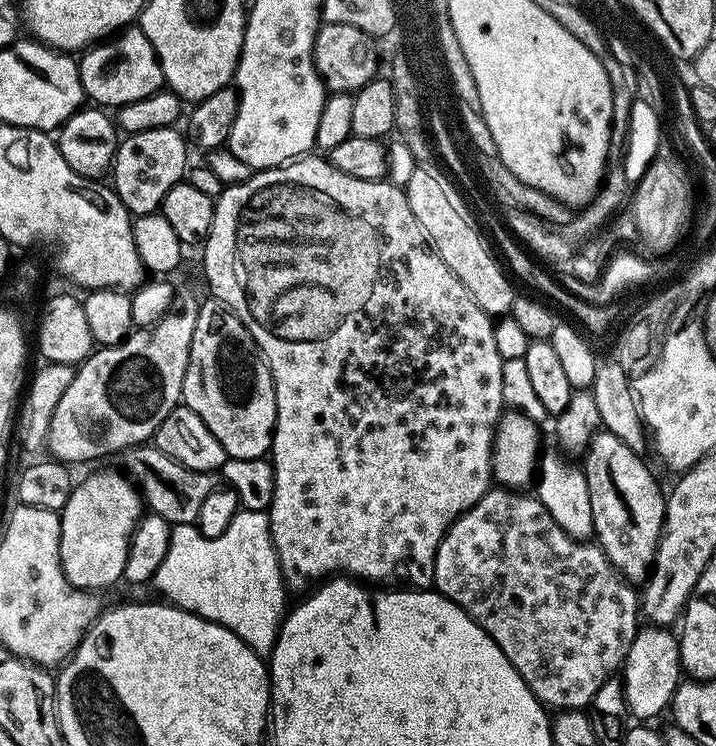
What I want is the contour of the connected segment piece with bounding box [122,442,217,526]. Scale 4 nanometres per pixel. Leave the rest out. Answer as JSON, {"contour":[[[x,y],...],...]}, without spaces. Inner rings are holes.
{"contour":[[[148,442],[124,449],[122,459],[123,471],[136,485],[149,513],[160,516],[169,526],[196,524],[199,521],[204,503],[211,498],[216,488],[217,477],[213,473],[190,470]]]}

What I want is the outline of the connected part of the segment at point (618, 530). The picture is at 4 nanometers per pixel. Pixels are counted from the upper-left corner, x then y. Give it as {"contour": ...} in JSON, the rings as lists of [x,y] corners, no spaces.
{"contour":[[[596,430],[582,456],[586,486],[590,486],[590,510],[594,510],[595,543],[633,586],[643,585],[652,570],[652,560],[664,530],[666,499],[640,455],[637,449],[626,446],[622,438],[605,430]]]}

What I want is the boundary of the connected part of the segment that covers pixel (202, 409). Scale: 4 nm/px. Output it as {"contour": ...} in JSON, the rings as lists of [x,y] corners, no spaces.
{"contour":[[[208,298],[200,304],[194,322],[194,338],[190,342],[186,378],[182,382],[182,404],[206,422],[206,430],[222,442],[222,450],[226,450],[230,458],[258,460],[271,453],[272,431],[276,425],[276,384],[250,330],[242,326],[240,319],[221,300]]]}

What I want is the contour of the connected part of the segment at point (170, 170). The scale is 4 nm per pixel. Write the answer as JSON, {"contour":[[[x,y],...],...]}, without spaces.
{"contour":[[[179,127],[155,128],[154,130],[142,130],[125,135],[119,141],[116,149],[116,159],[112,161],[110,169],[110,184],[116,189],[118,198],[127,206],[129,213],[133,217],[145,216],[157,211],[163,205],[166,194],[174,190],[174,186],[185,179],[190,168],[188,162],[189,141],[183,131],[179,132]]]}

